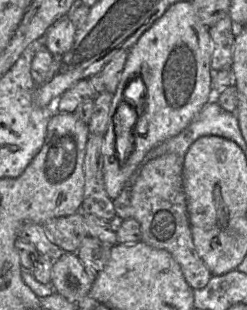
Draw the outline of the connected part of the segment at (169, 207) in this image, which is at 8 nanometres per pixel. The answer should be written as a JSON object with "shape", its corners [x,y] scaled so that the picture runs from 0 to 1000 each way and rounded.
{"shape":[[[676,494],[567,532],[534,606],[534,700],[571,732],[571,777],[632,803],[680,810],[725,852],[741,890],[781,935],[826,929],[858,884],[810,832],[773,755],[753,632],[741,606],[745,506]]]}

